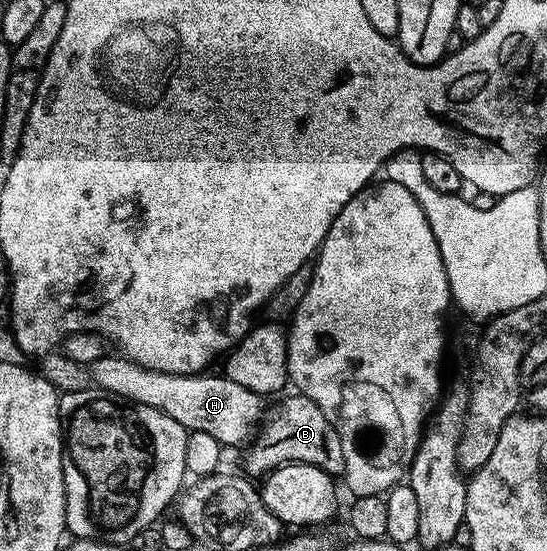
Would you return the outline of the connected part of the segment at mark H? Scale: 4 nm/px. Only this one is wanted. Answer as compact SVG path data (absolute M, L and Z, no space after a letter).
M107 353L100 360L96 360L88 367L93 385L99 390L106 390L109 394L119 394L136 404L148 404L148 408L156 408L164 412L164 416L172 416L176 424L180 424L186 431L204 432L214 436L222 448L228 446L245 447L255 437L260 423L268 409L263 395L255 390L244 388L244 384L236 384L236 380L226 377L225 373L199 372L197 374L173 374L163 370L153 370L142 366L138 362L123 356L121 353Z

